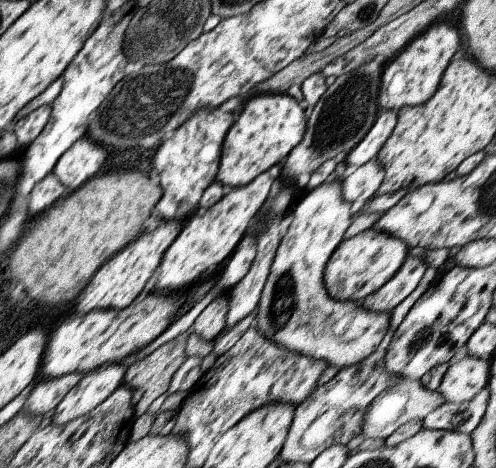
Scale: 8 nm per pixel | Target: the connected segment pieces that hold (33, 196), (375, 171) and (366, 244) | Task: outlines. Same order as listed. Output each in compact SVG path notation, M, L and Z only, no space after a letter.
M50 172L42 182L38 182L29 196L27 211L31 217L38 216L42 210L50 208L61 198L68 195L64 184L57 180L53 172Z
M377 158L370 160L343 180L342 198L350 202L354 209L360 208L374 197L383 181L384 168Z
M372 228L343 240L332 252L324 270L323 284L327 295L339 301L361 303L367 296L380 290L400 270L400 266L408 258L408 250L408 244L397 236Z

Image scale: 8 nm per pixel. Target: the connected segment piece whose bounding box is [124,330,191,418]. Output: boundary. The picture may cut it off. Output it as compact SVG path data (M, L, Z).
M191 330L182 332L179 336L176 336L173 340L162 344L159 348L156 348L154 352L148 354L142 360L134 362L132 366L127 368L127 372L124 378L124 385L127 385L130 389L134 390L140 388L144 392L142 394L142 399L135 405L134 408L134 417L138 418L145 414L148 410L148 407L156 400L159 396L166 393L170 387L170 382L172 376L180 365L186 360L186 340L190 336Z

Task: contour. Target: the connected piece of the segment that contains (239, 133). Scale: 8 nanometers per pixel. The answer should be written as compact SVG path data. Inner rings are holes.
M258 93L250 97L224 138L216 181L224 186L240 188L279 162L284 163L286 156L302 142L307 124L303 104L286 93Z

